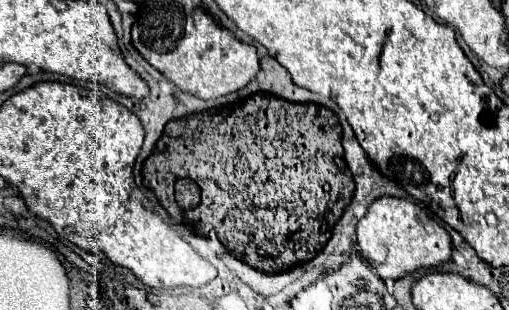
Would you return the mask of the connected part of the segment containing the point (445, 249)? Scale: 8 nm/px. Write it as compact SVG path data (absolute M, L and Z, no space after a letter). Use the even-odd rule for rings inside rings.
M392 196L374 200L366 216L358 220L356 234L362 256L370 262L370 266L382 280L400 280L418 268L440 266L444 262L450 262L452 258L452 242L448 232L424 210L420 210L412 200Z

